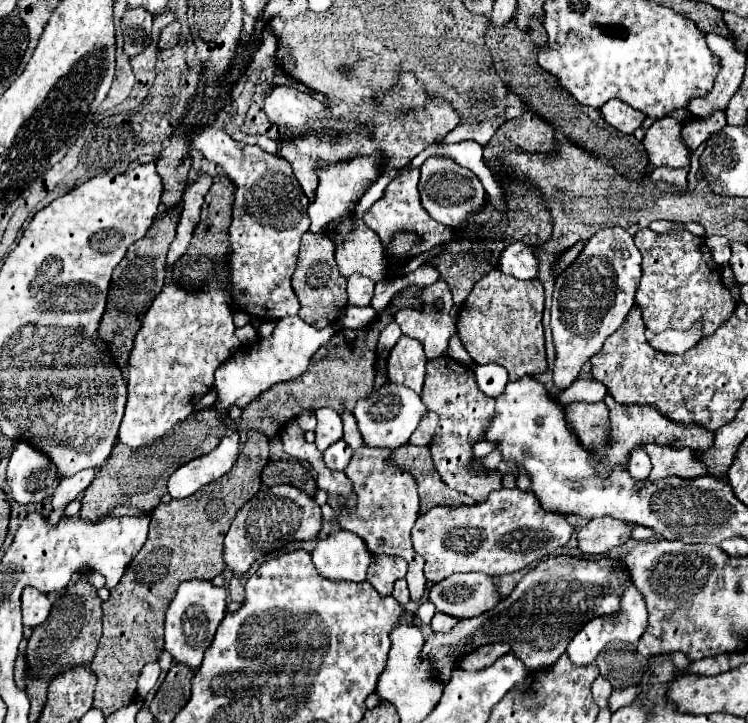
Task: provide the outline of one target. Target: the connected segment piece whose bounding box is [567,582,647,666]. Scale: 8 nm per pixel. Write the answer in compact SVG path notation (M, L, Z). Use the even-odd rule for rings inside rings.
M629 582L625 586L625 592L621 596L621 610L617 614L611 614L611 616L601 616L601 618L595 618L591 622L587 622L583 626L581 632L577 632L577 636L571 640L571 644L567 646L567 656L573 664L579 664L579 666L589 666L597 654L605 648L605 644L613 642L613 640L621 640L621 642L627 642L627 644L633 644L637 646L639 638L641 638L641 632L645 632L647 628L647 606L643 602L643 596L639 594L639 590L635 588L633 582Z

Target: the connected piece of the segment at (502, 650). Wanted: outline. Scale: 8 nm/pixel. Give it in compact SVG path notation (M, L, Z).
M487 644L487 646L477 648L473 654L465 656L461 660L461 668L463 670L481 670L481 668L487 668L497 658L501 658L501 656L505 656L509 652L511 652L509 644Z

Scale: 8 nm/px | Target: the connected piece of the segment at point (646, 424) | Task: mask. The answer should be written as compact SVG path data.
M605 396L603 400L609 408L609 440L613 440L613 444L609 444L609 448L605 452L593 452L591 456L593 460L605 460L605 464L621 464L621 468L627 468L627 460L631 456L633 450L637 450L639 446L645 446L649 442L653 444L661 444L661 446L671 446L671 448L691 448L691 450L707 450L713 444L713 432L697 426L697 424L673 424L671 420L667 420L659 410L655 408L647 408L647 406L623 406L617 404L611 396Z

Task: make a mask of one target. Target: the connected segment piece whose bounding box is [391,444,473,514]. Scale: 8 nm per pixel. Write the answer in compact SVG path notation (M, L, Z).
M405 444L405 448L399 448L393 452L391 458L393 464L409 470L415 476L419 498L421 498L421 512L425 514L433 506L461 506L461 504L473 504L473 500L461 492L451 490L441 482L441 476L437 474L431 452L427 446L413 446Z

